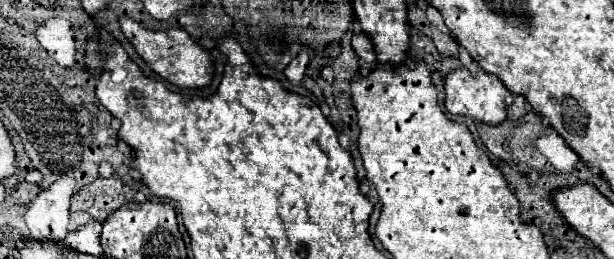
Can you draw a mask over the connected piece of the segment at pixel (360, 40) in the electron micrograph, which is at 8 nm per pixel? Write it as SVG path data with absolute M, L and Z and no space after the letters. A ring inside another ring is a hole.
M362 32L360 34L354 34L354 38L350 42L352 42L352 48L354 48L354 54L360 60L364 60L368 64L374 64L376 62L374 46L372 46L372 42L370 42L370 38L366 34L362 34Z

